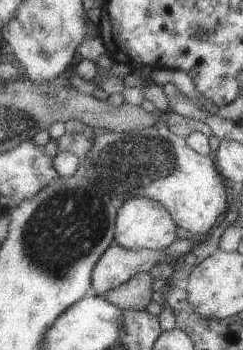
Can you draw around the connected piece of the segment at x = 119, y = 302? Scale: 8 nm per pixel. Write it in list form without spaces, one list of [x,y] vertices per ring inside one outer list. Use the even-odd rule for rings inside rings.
[[[142,272],[103,296],[123,310],[145,310],[154,301],[156,280],[151,272]]]

